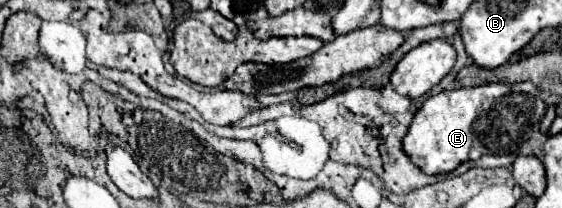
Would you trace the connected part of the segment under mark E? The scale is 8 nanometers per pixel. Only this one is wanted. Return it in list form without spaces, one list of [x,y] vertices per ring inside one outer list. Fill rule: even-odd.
[[[531,82],[521,84],[487,84],[475,88],[455,88],[451,92],[441,92],[429,96],[423,106],[413,116],[409,132],[403,138],[403,150],[409,160],[419,166],[425,174],[447,174],[455,170],[461,162],[477,160],[483,154],[513,154],[517,148],[529,140],[531,128],[545,114],[545,102],[539,98],[539,90]]]

